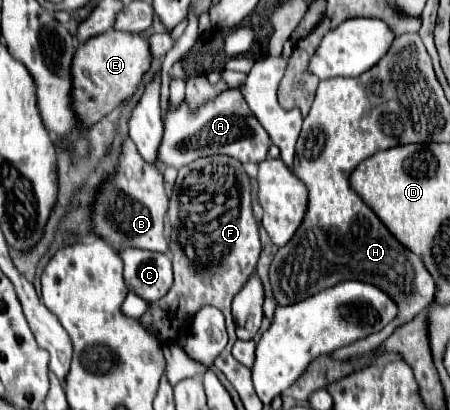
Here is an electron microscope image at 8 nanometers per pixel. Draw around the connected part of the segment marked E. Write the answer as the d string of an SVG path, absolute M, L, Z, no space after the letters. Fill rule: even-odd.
M109 29L79 45L77 57L73 59L73 109L77 109L77 117L93 125L125 99L133 97L145 73L151 69L151 59L149 41L139 33Z

